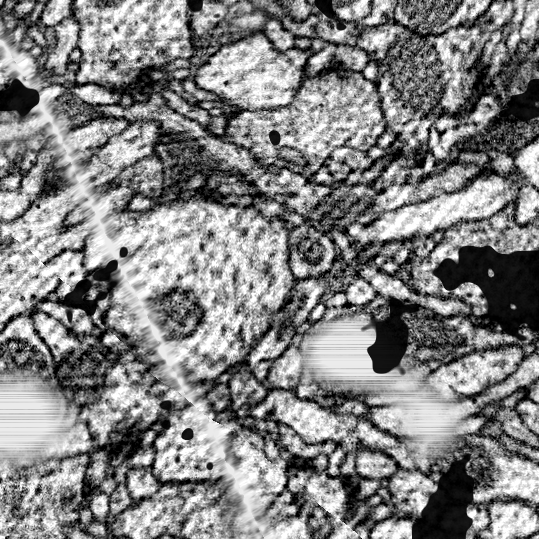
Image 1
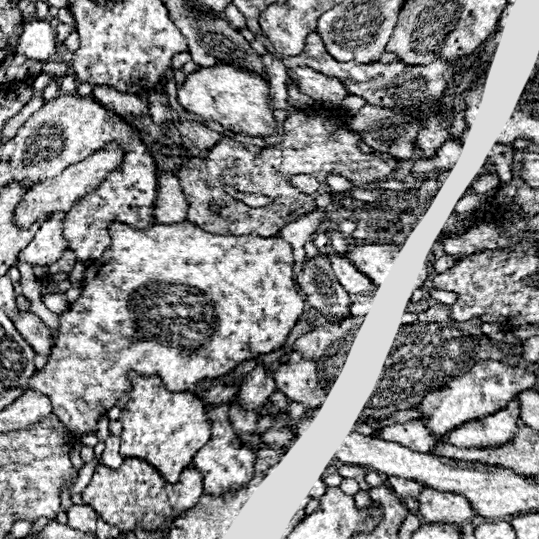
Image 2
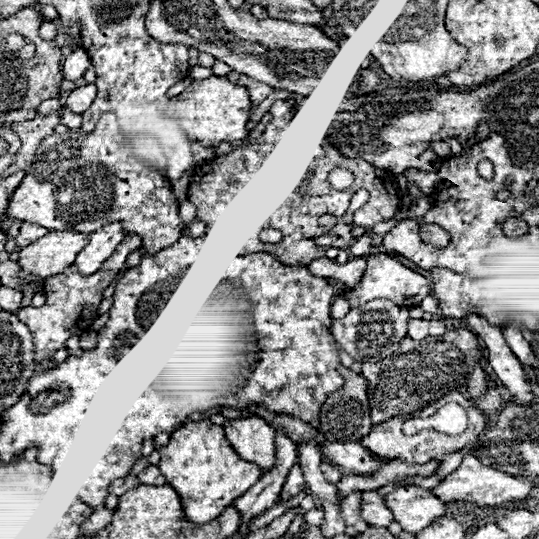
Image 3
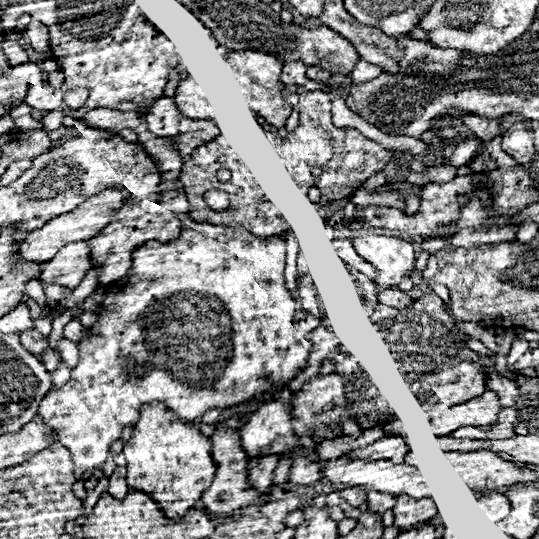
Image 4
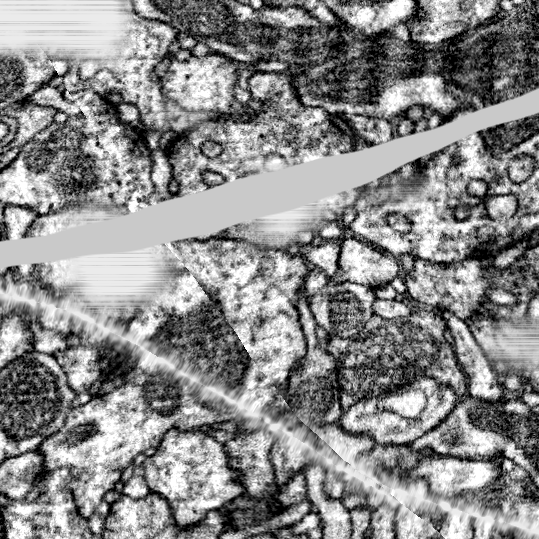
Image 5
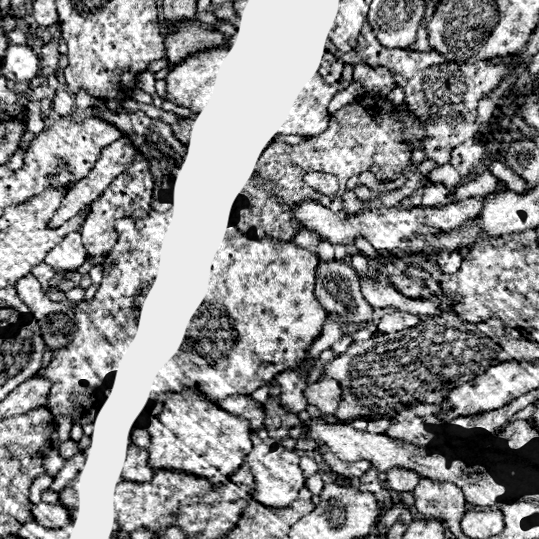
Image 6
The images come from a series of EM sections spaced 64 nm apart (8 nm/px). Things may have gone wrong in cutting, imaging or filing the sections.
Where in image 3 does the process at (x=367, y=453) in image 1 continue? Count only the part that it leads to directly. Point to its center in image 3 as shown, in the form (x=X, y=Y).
(x=374, y=510)

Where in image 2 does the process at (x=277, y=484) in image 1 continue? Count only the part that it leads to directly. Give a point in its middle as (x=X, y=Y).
(x=227, y=468)

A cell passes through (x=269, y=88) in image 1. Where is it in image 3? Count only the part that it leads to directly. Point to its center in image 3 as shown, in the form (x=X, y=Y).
(x=213, y=110)

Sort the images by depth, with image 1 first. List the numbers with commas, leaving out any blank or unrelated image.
1, 6, 2, 4, 5, 3

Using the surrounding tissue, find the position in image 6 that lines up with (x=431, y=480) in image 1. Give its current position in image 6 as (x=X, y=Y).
(x=454, y=486)

